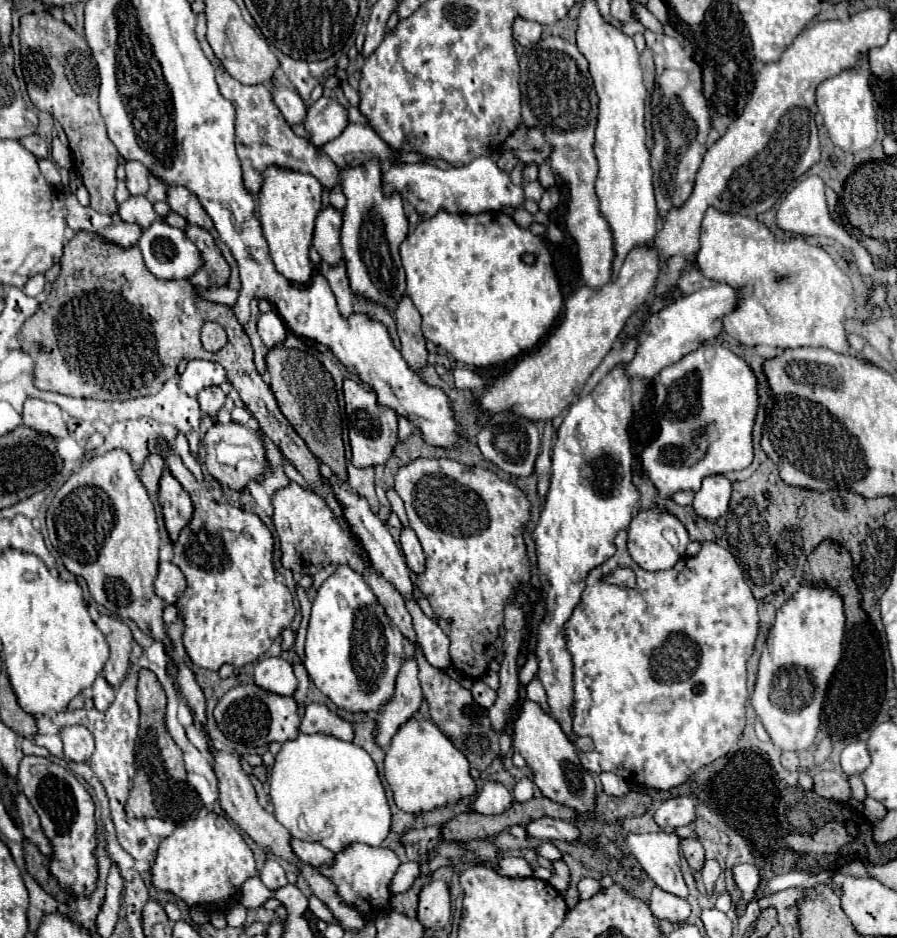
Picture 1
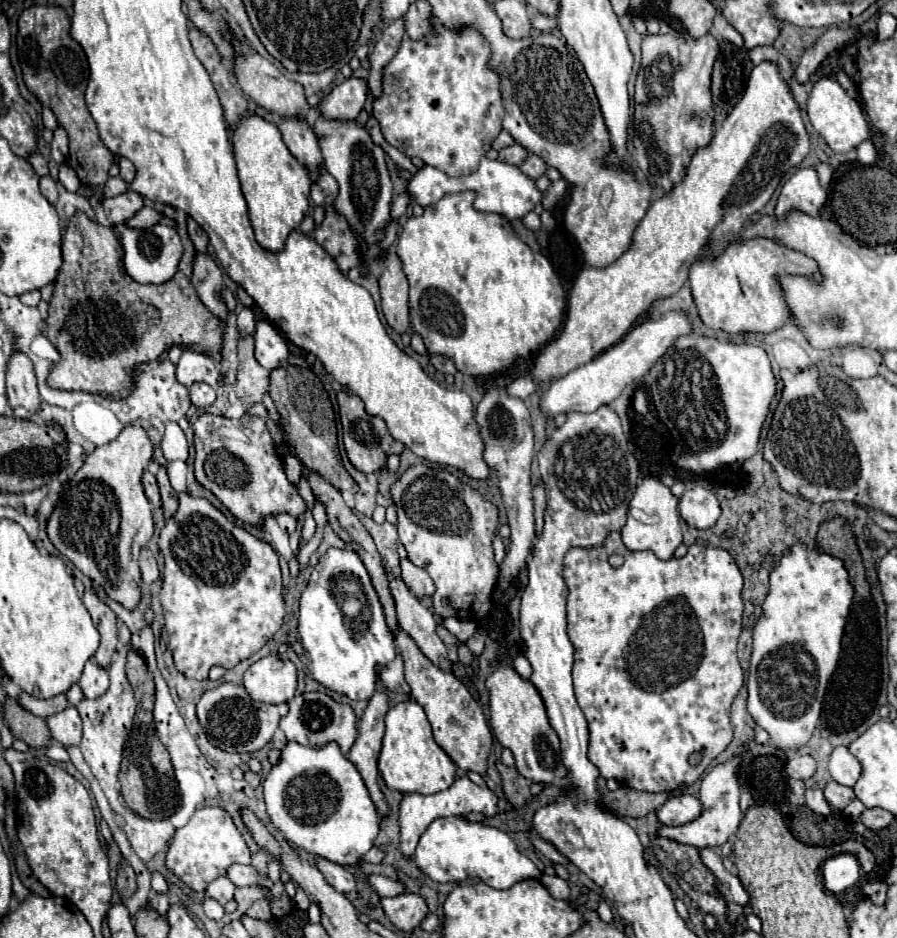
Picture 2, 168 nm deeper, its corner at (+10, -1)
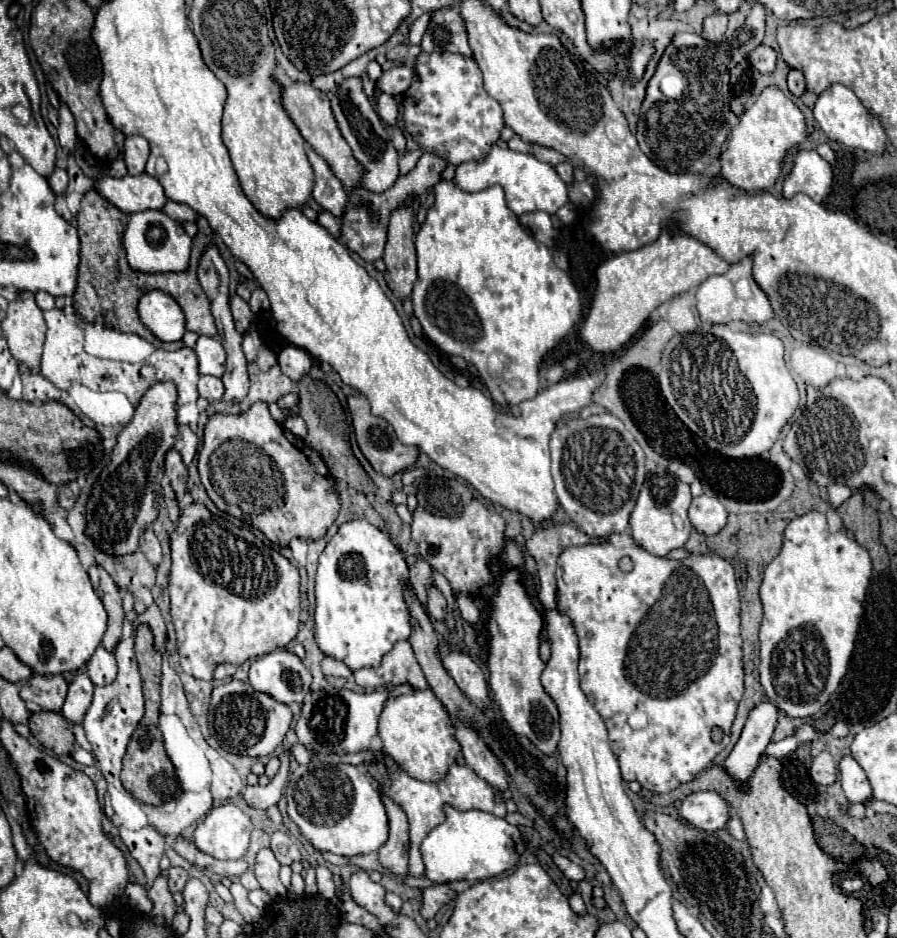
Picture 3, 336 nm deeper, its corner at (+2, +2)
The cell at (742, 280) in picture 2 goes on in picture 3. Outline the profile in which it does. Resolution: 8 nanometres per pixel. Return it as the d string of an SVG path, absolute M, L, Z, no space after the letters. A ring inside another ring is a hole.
M745 256L743 260L731 264L731 268L725 274L709 276L699 288L697 288L697 310L703 322L711 324L725 324L729 320L741 320L747 324L763 324L773 318L773 306L767 298L767 294L761 290L761 286L753 278L753 256ZM741 280L747 280L747 286L739 286Z

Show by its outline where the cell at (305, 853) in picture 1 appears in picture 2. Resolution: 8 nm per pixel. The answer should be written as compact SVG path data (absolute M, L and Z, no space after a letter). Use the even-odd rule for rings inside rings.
M317 859L317 867L323 873L323 877L329 881L329 885L333 885L333 889L337 889L339 893L351 893L355 891L355 877L341 865L327 861L327 859Z

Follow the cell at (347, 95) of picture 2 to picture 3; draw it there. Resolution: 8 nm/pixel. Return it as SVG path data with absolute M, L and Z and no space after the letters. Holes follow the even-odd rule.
M391 68L381 74L381 78L375 82L375 86L385 94L403 94L413 80L413 68Z

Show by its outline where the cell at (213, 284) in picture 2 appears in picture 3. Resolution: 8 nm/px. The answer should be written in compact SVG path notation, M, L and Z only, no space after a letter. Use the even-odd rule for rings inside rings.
M231 294L231 300L229 300L229 306L231 306L231 314L233 314L233 320L235 320L235 328L239 332L245 332L249 328L249 322L253 318L253 312L249 308L249 304L237 296L237 294Z

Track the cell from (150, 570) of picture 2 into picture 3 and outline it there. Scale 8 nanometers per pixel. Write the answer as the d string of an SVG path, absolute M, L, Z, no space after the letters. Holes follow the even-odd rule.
M147 528L145 534L143 534L143 544L141 544L141 552L145 552L147 560L153 564L153 566L159 566L161 560L163 560L163 554L161 554L161 544L159 540L155 538L153 530Z

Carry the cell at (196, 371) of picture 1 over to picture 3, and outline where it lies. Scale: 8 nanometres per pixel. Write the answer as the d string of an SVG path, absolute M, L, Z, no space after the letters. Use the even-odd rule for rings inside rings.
M199 336L195 344L195 354L199 358L199 374L211 374L221 378L225 372L225 350L219 342L219 338Z

